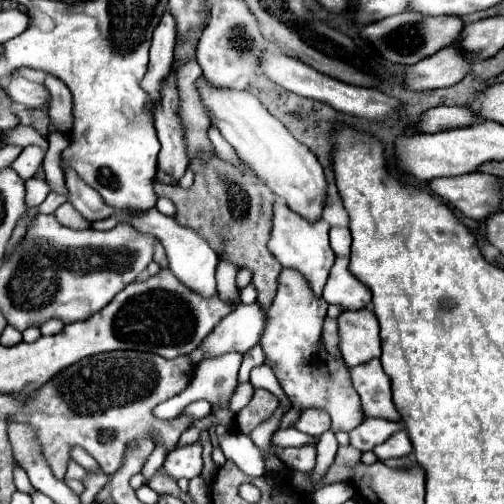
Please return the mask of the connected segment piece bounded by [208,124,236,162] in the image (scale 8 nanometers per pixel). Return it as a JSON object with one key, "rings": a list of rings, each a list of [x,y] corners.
{"rings":[[[208,126],[208,138],[210,138],[210,142],[212,142],[212,146],[214,146],[214,150],[218,152],[218,156],[220,158],[224,158],[224,160],[236,160],[236,152],[234,152],[234,148],[222,138],[222,134],[218,132],[218,128],[216,126]]]}

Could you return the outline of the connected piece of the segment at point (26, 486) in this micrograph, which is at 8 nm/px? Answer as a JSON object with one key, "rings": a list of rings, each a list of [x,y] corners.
{"rings":[[[16,470],[14,472],[14,482],[16,482],[16,488],[20,490],[20,492],[26,492],[26,494],[34,494],[34,488],[30,486],[30,482],[28,482],[28,476],[26,476],[26,472],[24,470]]]}

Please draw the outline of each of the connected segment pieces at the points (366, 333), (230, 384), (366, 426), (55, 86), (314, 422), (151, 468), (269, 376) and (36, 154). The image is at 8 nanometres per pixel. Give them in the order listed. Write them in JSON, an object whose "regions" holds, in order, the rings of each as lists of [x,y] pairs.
{"regions":[[[[370,308],[342,312],[338,316],[338,336],[340,354],[350,368],[380,356],[378,320]]],[[[228,352],[216,358],[202,360],[196,366],[196,374],[192,376],[192,382],[186,392],[162,402],[156,406],[154,414],[162,420],[176,418],[182,408],[186,408],[194,400],[208,400],[210,404],[224,404],[232,398],[234,388],[238,386],[236,376],[240,368],[242,356],[238,352]]],[[[364,418],[364,422],[350,432],[350,444],[366,452],[386,442],[386,438],[390,438],[394,432],[402,428],[404,428],[402,422],[390,422],[384,418]]],[[[46,74],[44,86],[52,94],[52,102],[50,102],[52,124],[56,124],[62,132],[68,132],[72,128],[72,94],[68,86],[52,74]]],[[[302,410],[298,422],[294,425],[296,430],[300,430],[305,434],[319,437],[325,431],[330,429],[331,420],[326,410]]],[[[156,444],[156,450],[150,454],[150,458],[146,460],[146,466],[144,466],[144,470],[142,470],[142,474],[144,474],[144,478],[146,478],[146,482],[150,480],[150,476],[164,464],[164,460],[166,460],[166,450],[164,450],[164,446],[160,446],[160,444]]],[[[268,366],[252,368],[252,372],[250,372],[250,384],[252,384],[254,388],[266,388],[266,390],[270,390],[270,392],[278,398],[278,404],[280,404],[280,408],[282,408],[284,412],[292,406],[290,400],[288,400],[288,396],[286,396],[284,390],[280,388],[274,372],[272,372]]],[[[26,146],[22,154],[12,162],[12,168],[18,170],[20,178],[28,180],[38,172],[42,160],[44,160],[44,150],[40,146]]]]}

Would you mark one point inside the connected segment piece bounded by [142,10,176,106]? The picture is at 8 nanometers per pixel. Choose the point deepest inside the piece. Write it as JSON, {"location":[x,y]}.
{"location":[164,38]}

